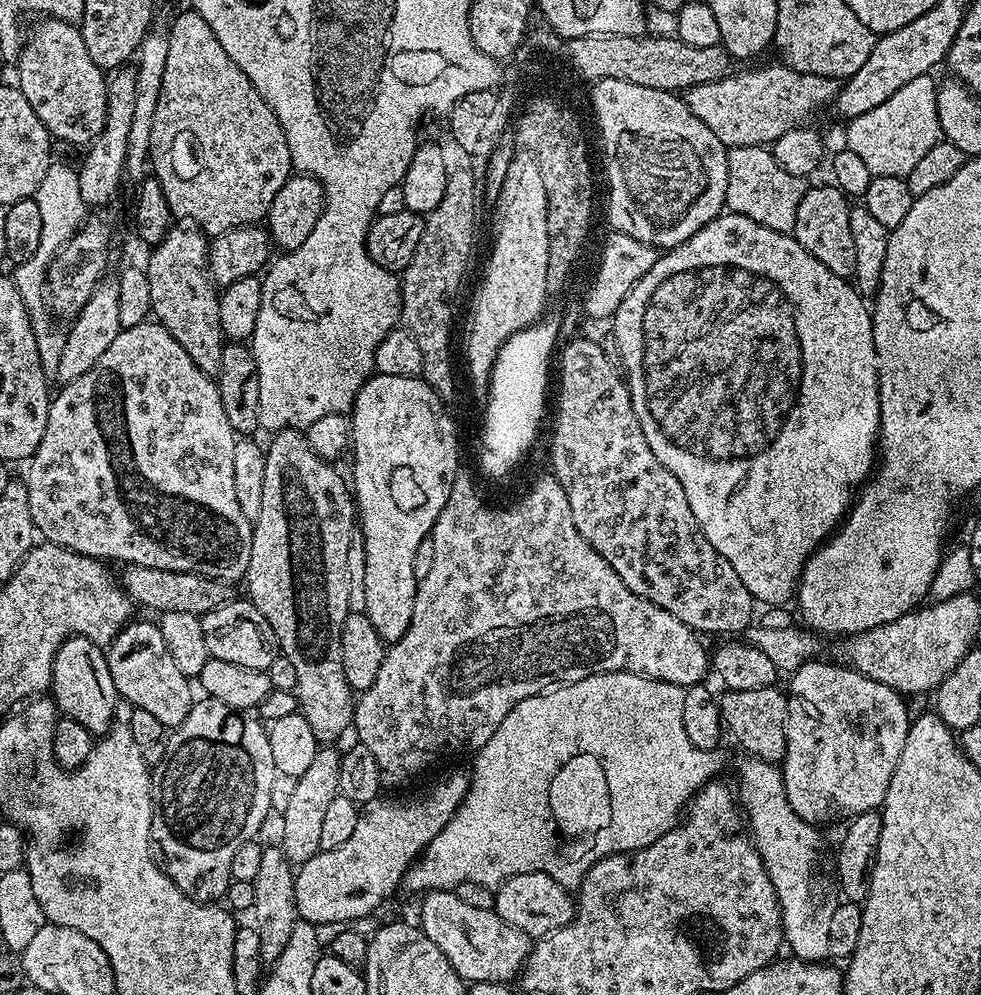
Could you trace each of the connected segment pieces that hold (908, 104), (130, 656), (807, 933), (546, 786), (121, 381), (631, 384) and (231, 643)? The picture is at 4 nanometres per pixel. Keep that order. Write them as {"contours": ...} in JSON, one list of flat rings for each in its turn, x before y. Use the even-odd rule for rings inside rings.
{"contours":[[[931,75,914,78,902,90,890,94,882,106,874,106,874,110,866,110,866,114,847,121,846,147,862,158,872,177,908,176,930,148,942,140,936,105,938,84,932,79]],[[138,620,125,624,106,652,117,697,129,700,134,708,154,714,154,718,158,718,165,729,179,729,194,703,192,688,188,685,191,684,189,677,174,664,160,633,159,623,147,624,144,620]],[[755,758,745,761,740,768,738,800,780,903,784,944,792,951,789,953,795,959,805,962,827,961,829,954,826,950,826,926,821,917,816,917,816,904,812,901,812,891,816,888,816,851,820,848,820,840,816,837,817,829,798,814,794,814,786,798,784,773,777,765]],[[603,672,590,678,582,678,573,684,562,684,551,690,540,693,539,696,531,696,506,718,502,718,502,726,475,753,476,760,470,767,470,783,464,801,460,804,456,816,425,846,418,859,409,868,402,881,403,887,412,892,427,894,433,890,447,892,454,890,462,882,478,882,489,886,499,886,512,876,526,874,527,872,544,872,550,878,554,878,560,885,569,890,579,889,584,876,602,858,613,856,619,852,636,852,639,848,650,846,662,838,681,819,682,813,691,804,693,796,713,779,712,776,720,768,719,751,707,752,698,750,690,738,686,738,686,726,682,726,682,698,684,689,677,684,667,684,661,680,651,680,645,676,639,676,633,672]],[[145,322,121,330,88,373,65,383,60,389,61,392,57,396,55,393,48,405,46,434,42,436,42,442,36,445,27,465,30,514,37,533,47,543,69,548,72,552,92,556,96,560,121,560,121,565,124,566,137,564,158,570,197,572,199,576,208,576,211,580,243,581,250,566,253,523,242,514,237,495,234,494,234,448,238,433,230,426,230,422,226,422,226,410,222,410,222,398,216,389,215,379,194,366,190,354,178,346,178,342,162,325,158,322]],[[728,212,717,216,705,228,695,232,686,242,657,255,654,266,650,266,648,273,634,285,630,294,626,294,622,306,618,306,615,317,611,321,611,324,613,323,611,331,618,342,620,364,622,365,623,375,626,377,628,393,632,396,634,414,638,414,642,434,646,434,646,442,650,442,650,450,654,450,654,458,658,458,658,462,662,462,662,466,666,466,666,470,670,470,670,474,674,474,674,478,678,478,678,482,682,482,682,490,686,490,686,502,690,502,690,510,698,522,700,533,707,538,710,546,714,546,714,550,718,550,718,554,722,554,722,558,726,558,726,562,730,562,730,566,734,566,734,574,738,574,738,578,742,578,742,586,746,586,746,590,750,590,753,601,760,603,761,600,764,604,780,604,783,600,790,599,791,596,793,599,800,583,800,573,804,570,804,563,821,544,825,543,837,531,838,525,851,509,858,489,873,475,874,465,878,460,878,437,880,435,880,375,876,372,877,359,874,334,872,333,872,314,869,305,864,304,867,304,865,297,861,296,845,277,826,270,826,266,822,266,822,262,818,262,818,258,814,258,814,254,810,254,796,241,795,235,770,230,750,218,740,216,737,212],[650,304,660,308,660,314,668,314,668,326,672,326,672,328,668,328,668,336,672,332,678,332,678,328,680,328,680,364,672,364,672,382,666,380,664,388,656,388,654,378,642,376,642,368,640,368,640,360,642,360,642,318,644,318,644,312]],[[233,598,220,608,200,617,202,631,206,638,206,650,213,660,230,662,234,666,252,668,264,672,276,656,281,655,280,643,266,618,247,598]]]}

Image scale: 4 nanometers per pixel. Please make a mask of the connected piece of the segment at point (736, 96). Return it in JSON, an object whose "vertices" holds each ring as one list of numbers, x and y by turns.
{"vertices":[[775,62,748,72,737,71,722,80,699,84,689,89,684,101,692,113,729,148,768,146,784,132,807,125,820,108,839,92,839,81,816,74,802,74]]}

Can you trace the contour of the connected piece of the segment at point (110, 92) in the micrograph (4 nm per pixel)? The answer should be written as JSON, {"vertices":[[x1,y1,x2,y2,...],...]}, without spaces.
{"vertices":[[125,66,117,68,107,77,106,90,106,122,102,126,102,134,93,140,84,161,78,164,78,185,82,192,82,201,89,209,100,208,108,204,116,196,121,182,125,179,127,147,130,139,130,128,133,125,134,106,137,105,136,68]]}

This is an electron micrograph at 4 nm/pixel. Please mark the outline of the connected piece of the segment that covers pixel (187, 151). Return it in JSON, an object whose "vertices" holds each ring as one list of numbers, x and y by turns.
{"vertices":[[187,10,167,29,169,49,161,93,154,110,149,154,154,179,162,186,173,217,191,222,209,237,221,236,232,228,255,225,267,217,274,194,293,175,286,134,270,106,254,90,250,78,222,50,214,30,194,10]]}

